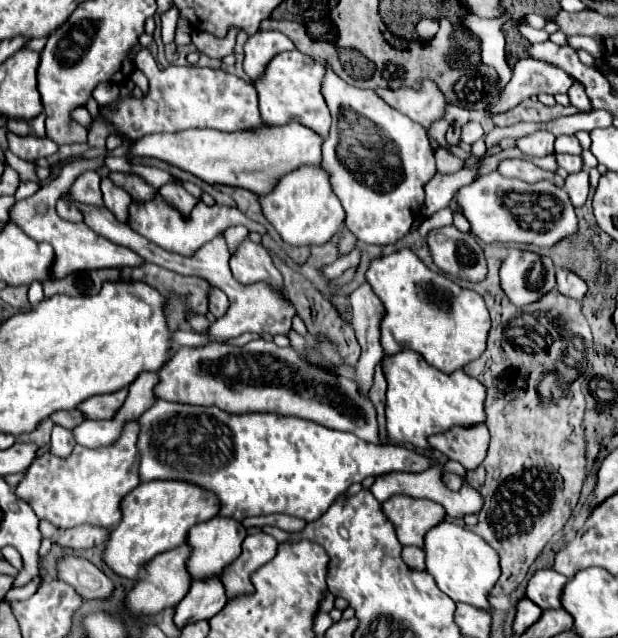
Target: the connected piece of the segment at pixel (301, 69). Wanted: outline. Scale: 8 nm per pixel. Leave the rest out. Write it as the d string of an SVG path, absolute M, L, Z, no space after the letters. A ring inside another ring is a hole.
M297 49L277 55L265 69L265 75L255 83L259 93L259 111L269 125L289 125L293 121L313 129L323 139L329 135L329 107L321 93L321 81L325 79L325 67Z

